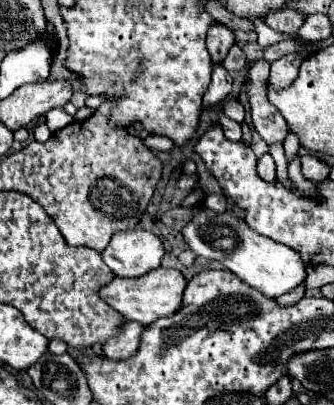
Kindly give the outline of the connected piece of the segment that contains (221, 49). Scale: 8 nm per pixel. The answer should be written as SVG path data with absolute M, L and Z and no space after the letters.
M214 22L212 28L208 30L208 38L206 38L206 46L208 46L208 52L212 56L212 62L222 62L230 50L230 46L234 44L234 32L228 30L224 24L220 22Z

